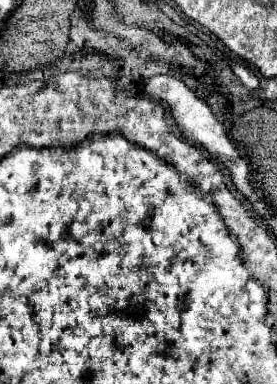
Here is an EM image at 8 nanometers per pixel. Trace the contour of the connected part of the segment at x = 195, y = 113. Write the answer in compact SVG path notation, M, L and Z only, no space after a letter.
M156 75L156 77L148 79L144 91L150 93L152 97L156 97L156 99L162 99L162 101L172 109L172 115L174 115L178 127L182 129L184 137L188 137L188 139L192 139L192 141L204 145L220 163L224 163L226 169L228 169L230 175L232 175L232 181L234 181L236 189L238 189L240 193L244 193L244 197L246 197L250 203L254 203L254 185L250 185L252 169L250 169L248 161L238 153L234 141L232 141L232 139L228 137L228 133L226 133L226 127L214 117L214 113L210 111L210 107L208 107L202 99L198 99L180 79L170 77L170 75Z

